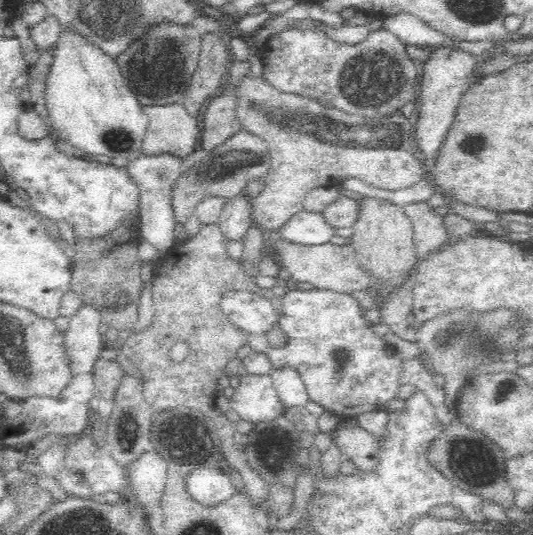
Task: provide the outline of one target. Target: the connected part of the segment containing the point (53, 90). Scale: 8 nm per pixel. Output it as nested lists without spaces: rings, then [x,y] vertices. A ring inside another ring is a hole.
[[[73,25],[59,29],[45,81],[45,107],[49,113],[47,125],[53,127],[65,149],[75,155],[87,153],[81,157],[89,157],[89,161],[93,161],[93,157],[137,157],[149,127],[143,105],[129,91],[117,63],[105,55],[101,47],[77,33]]]

